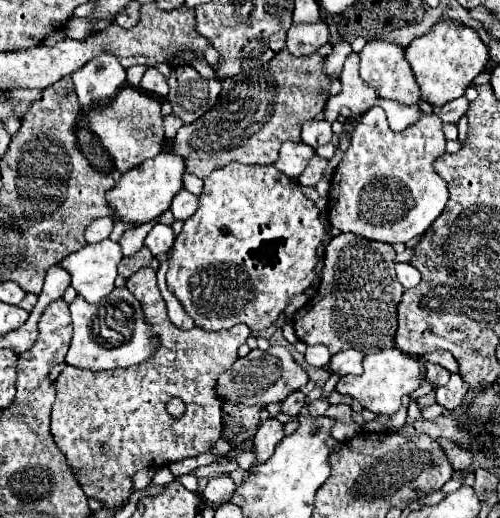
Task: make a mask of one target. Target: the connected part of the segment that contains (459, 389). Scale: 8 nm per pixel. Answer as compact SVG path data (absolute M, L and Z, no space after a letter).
M451 374L451 380L445 386L435 388L437 402L447 410L455 410L463 404L467 390L469 390L469 384L459 374Z

